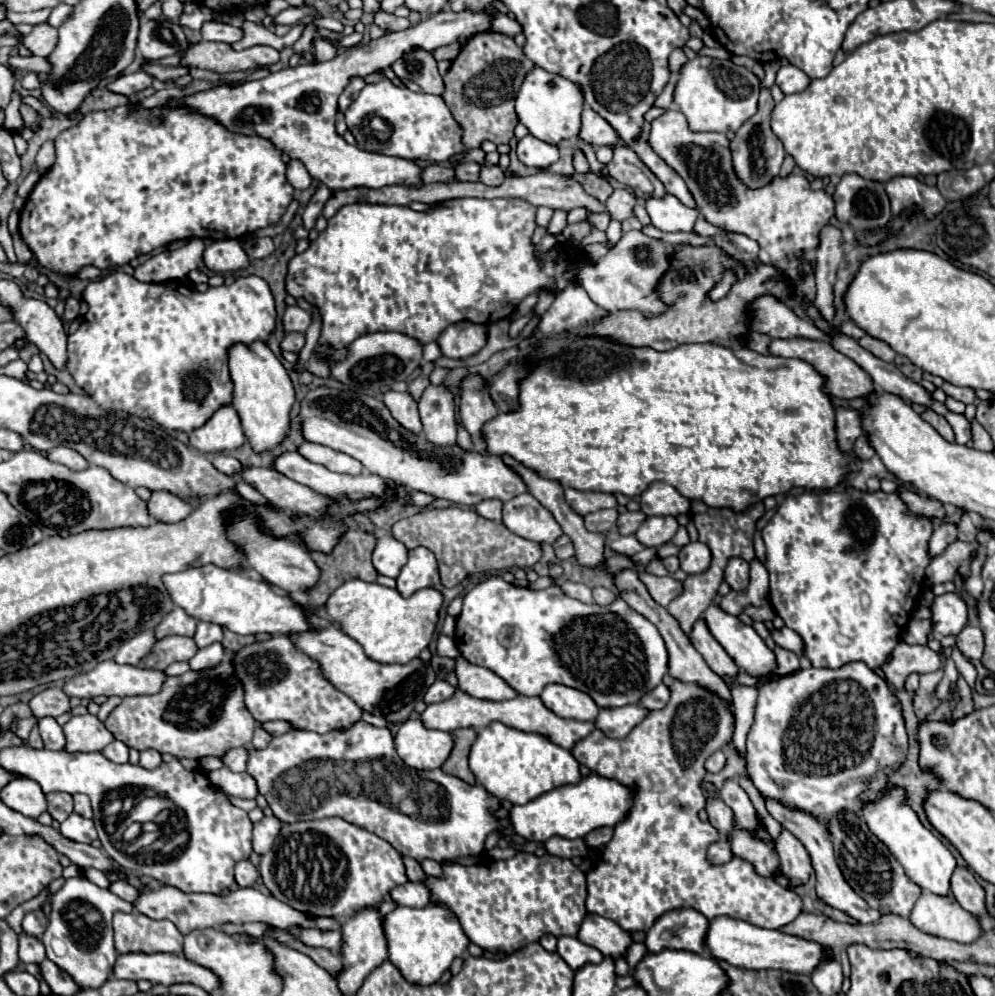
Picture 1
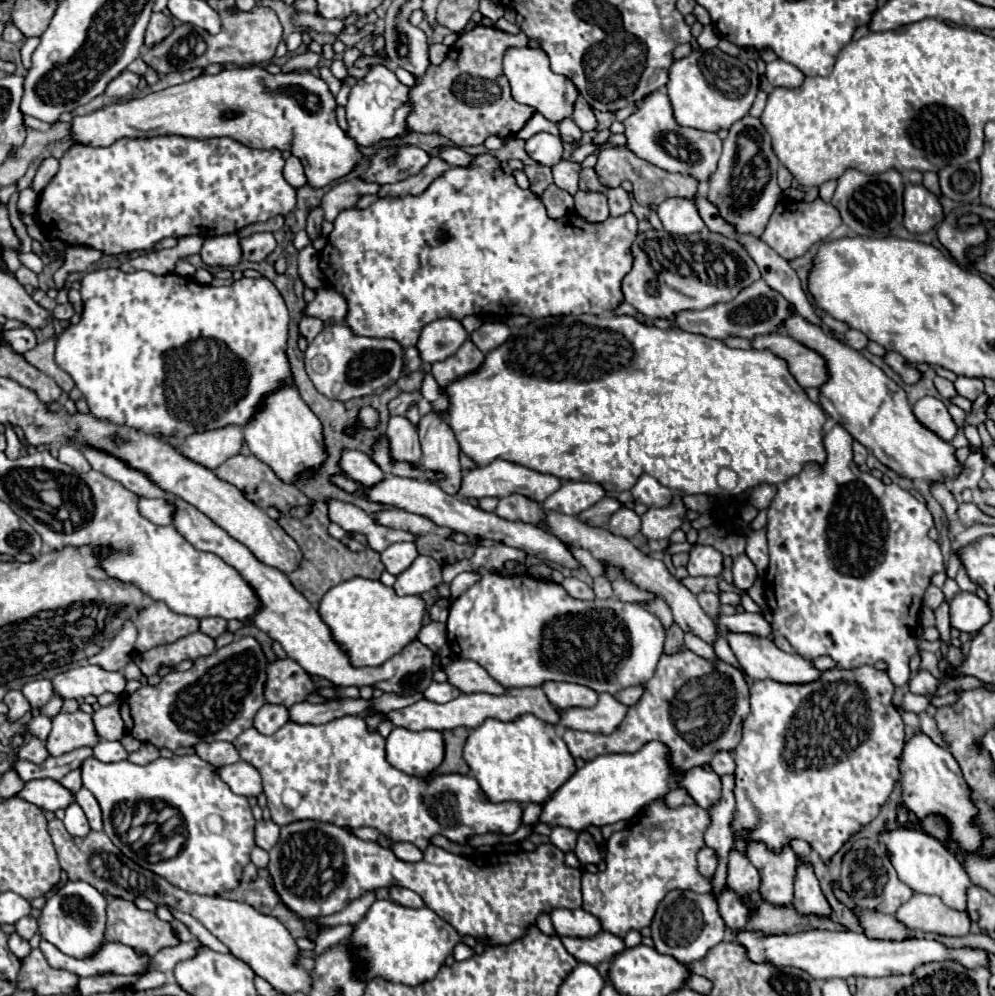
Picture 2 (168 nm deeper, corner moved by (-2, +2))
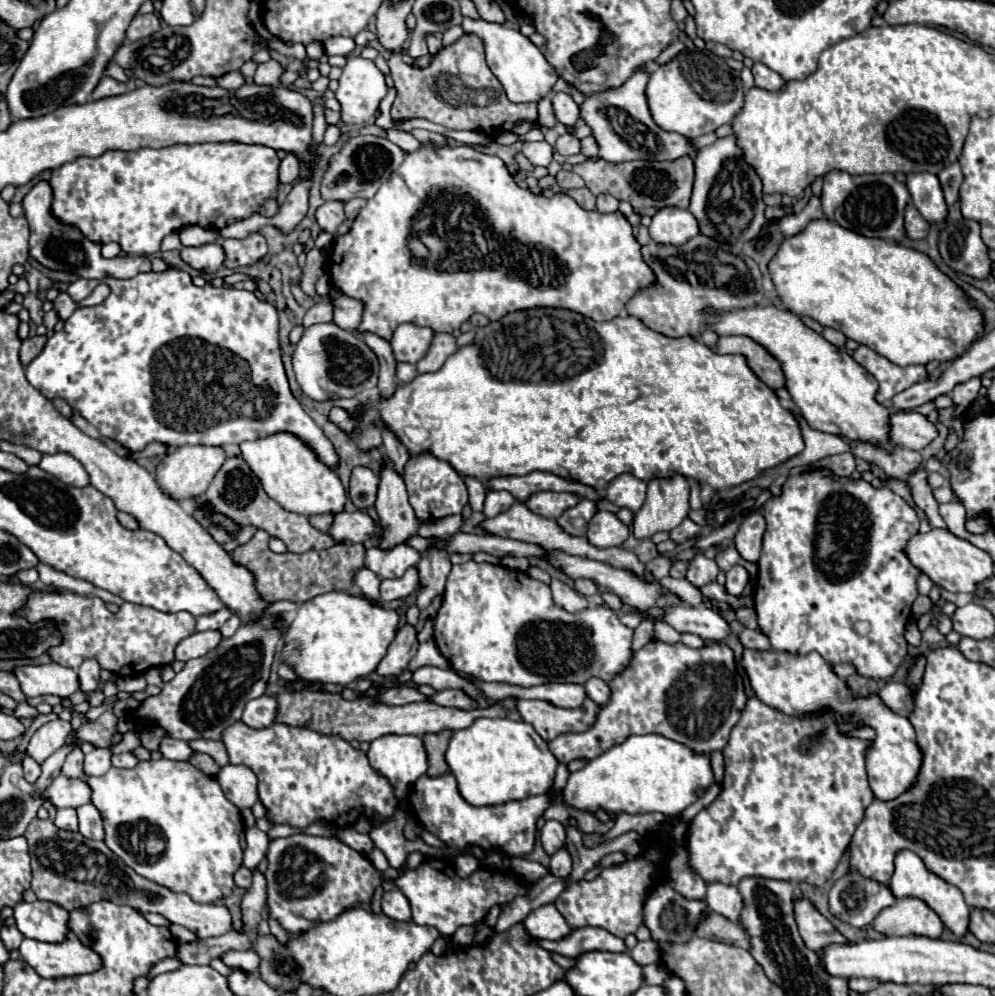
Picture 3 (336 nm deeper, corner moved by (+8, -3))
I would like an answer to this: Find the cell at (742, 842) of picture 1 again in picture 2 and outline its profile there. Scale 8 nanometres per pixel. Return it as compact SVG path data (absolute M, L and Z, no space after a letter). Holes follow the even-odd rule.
M730 852L730 862L728 862L728 878L726 878L726 888L734 890L736 894L752 894L760 886L760 874L756 868L752 868L748 856L740 856L740 852Z

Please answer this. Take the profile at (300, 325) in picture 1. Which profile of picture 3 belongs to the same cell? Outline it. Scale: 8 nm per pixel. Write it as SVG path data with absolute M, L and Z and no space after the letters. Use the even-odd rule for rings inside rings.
M326 295L324 299L328 299L332 303L332 321L346 329L346 331L354 331L360 323L360 317L362 317L362 303L356 301L356 299L350 299L346 295Z

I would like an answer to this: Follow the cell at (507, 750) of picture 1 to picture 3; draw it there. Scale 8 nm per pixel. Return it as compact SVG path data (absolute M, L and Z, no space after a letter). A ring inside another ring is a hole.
M476 719L468 729L454 731L446 763L458 781L460 795L470 805L500 805L532 795L542 795L552 787L558 767L548 743L526 721Z

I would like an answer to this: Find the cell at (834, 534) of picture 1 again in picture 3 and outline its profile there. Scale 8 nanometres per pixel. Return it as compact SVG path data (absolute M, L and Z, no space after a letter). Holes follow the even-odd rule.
M814 469L814 473L790 473L786 483L782 485L782 493L778 497L772 497L764 503L762 515L766 519L766 531L764 531L764 543L762 543L762 555L758 561L758 589L754 593L754 609L758 615L758 625L762 633L770 639L774 651L786 651L786 653L798 653L806 655L812 651L818 651L822 659L830 665L836 663L852 663L856 667L858 675L864 675L874 681L888 681L898 671L898 667L906 659L908 643L904 639L906 623L912 615L912 603L918 597L918 575L920 569L914 569L910 565L910 559L906 557L906 541L918 533L918 515L916 511L896 493L892 493L888 487L874 489L866 481L854 481L850 477L830 477L826 469Z

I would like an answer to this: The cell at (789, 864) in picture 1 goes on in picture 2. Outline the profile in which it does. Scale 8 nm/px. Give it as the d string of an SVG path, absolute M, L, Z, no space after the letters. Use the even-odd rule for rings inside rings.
M798 866L794 884L794 908L800 916L824 916L832 914L828 900L824 898L818 878L810 866Z

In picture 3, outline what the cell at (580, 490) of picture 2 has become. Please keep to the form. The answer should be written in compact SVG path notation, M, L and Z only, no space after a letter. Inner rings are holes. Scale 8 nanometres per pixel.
M542 491L532 495L526 501L526 507L542 517L548 519L558 519L566 509L574 507L580 501L580 497L576 493L554 493L554 491Z

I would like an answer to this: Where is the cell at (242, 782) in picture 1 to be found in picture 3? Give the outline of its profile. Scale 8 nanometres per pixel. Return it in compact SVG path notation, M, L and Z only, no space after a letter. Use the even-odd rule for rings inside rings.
M226 765L218 771L216 781L220 783L222 791L226 797L238 807L252 807L258 801L258 791L256 791L256 775L250 767L244 765Z

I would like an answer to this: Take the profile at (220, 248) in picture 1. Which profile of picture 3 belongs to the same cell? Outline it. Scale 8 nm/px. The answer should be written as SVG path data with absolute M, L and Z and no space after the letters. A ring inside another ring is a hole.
M206 243L200 247L182 247L180 255L192 269L198 269L204 273L216 273L224 265L224 257L226 257L222 253L220 243Z

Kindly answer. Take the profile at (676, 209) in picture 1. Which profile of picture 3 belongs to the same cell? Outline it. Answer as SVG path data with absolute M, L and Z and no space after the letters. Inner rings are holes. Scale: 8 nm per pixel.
M660 209L650 223L650 237L664 245L682 245L698 233L698 223L688 209Z

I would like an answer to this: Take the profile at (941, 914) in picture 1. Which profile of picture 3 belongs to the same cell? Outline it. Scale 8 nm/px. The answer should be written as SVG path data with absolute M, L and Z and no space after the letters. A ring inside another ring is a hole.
M916 897L898 899L892 907L880 911L872 927L888 937L894 935L940 937L944 931L944 923L936 915L936 911L932 911L922 899Z

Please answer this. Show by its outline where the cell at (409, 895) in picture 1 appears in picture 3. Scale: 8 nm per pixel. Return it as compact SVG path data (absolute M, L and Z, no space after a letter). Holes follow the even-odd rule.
M392 889L382 895L382 911L396 921L410 921L410 903L400 889Z

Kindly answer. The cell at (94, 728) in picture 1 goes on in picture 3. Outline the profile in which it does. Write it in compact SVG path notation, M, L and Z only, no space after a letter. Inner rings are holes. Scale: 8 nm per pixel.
M54 719L46 725L42 725L30 739L26 753L38 761L44 763L56 749L60 749L66 743L68 733L72 731L72 725L62 719Z

